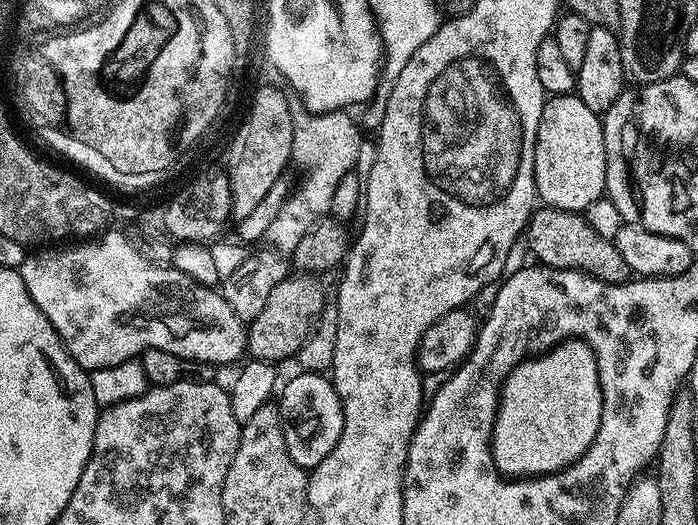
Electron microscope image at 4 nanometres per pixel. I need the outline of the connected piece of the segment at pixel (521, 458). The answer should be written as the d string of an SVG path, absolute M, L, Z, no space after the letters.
M573 338L571 340L564 340L545 353L541 353L535 357L529 357L516 367L501 385L497 411L502 414L502 416L494 417L499 420L500 426L508 424L510 430L512 430L512 446L510 446L510 448L512 448L512 454L514 454L514 470L517 475L533 476L547 474L548 466L550 466L550 456L548 456L548 454L538 454L538 452L546 452L542 446L550 446L550 444L546 444L546 440L550 440L550 434L562 434L562 438L556 438L556 440L572 440L572 438L568 438L568 436L572 436L572 434L592 434L592 432L598 432L599 430L601 420L601 388L600 381L597 378L596 356L592 354L592 350L587 343L583 340Z

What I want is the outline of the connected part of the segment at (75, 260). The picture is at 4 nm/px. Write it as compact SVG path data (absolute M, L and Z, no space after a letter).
M105 230L95 238L85 239L83 242L76 242L73 248L64 248L68 246L44 246L39 250L32 250L25 255L19 274L22 282L26 282L26 290L30 294L30 298L34 298L34 302L38 306L38 310L42 310L42 314L46 314L46 318L54 326L54 330L60 336L64 348L68 354L75 358L80 367L85 370L93 370L98 368L117 367L120 363L126 363L128 360L134 360L139 357L141 352L148 348L157 348L158 350L166 350L170 354L178 354L187 360L197 360L203 364L215 364L223 366L223 364L232 364L241 355L245 355L248 347L248 333L246 331L245 321L240 320L234 314L234 310L230 310L230 306L224 301L223 295L216 288L208 288L205 284L195 284L190 277L182 274L176 268L167 264L156 264L150 261L143 253L132 245L124 236L123 231Z

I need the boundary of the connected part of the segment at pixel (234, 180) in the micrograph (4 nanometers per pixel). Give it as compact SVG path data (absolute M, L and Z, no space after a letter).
M264 89L258 95L256 105L253 105L253 117L249 117L248 125L245 125L238 142L238 146L242 144L246 148L238 158L236 166L230 171L233 221L247 218L262 203L262 198L266 198L270 186L274 186L274 182L278 182L285 175L284 166L288 166L291 159L288 155L290 135L288 109L285 107L283 96L272 89Z

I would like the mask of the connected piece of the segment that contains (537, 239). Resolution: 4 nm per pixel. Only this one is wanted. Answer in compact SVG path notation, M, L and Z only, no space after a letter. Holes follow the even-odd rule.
M540 206L533 211L526 229L527 251L537 256L546 268L561 268L571 272L581 272L598 282L626 284L634 273L626 266L626 258L618 254L615 240L600 237L578 212L563 212L557 208ZM528 236L528 240L527 240Z

